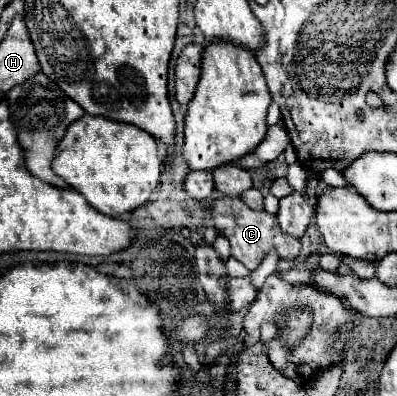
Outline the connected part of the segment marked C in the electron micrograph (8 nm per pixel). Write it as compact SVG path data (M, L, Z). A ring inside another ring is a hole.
M221 197L221 201L213 203L213 213L229 213L229 219L225 219L225 223L221 223L221 233L229 239L231 243L231 257L235 257L237 261L241 261L249 271L255 271L259 267L259 263L263 261L263 257L275 249L281 259L297 259L299 257L299 249L301 243L299 239L285 235L277 223L275 215L269 215L267 211L251 211L245 203L233 203L233 197Z

